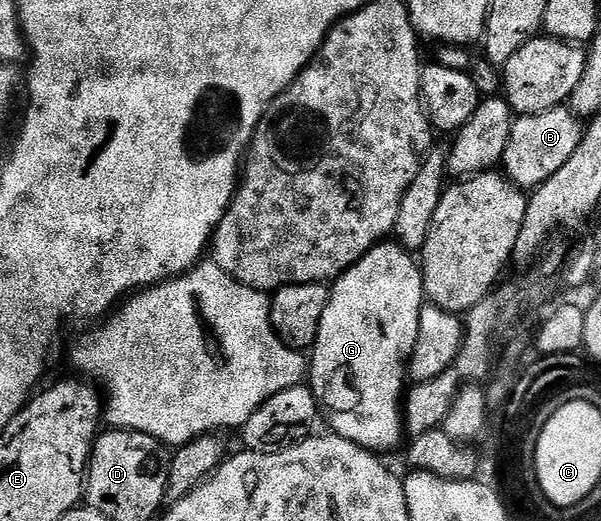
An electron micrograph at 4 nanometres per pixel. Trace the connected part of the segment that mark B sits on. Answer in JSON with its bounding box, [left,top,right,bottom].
[501,107,585,190]

